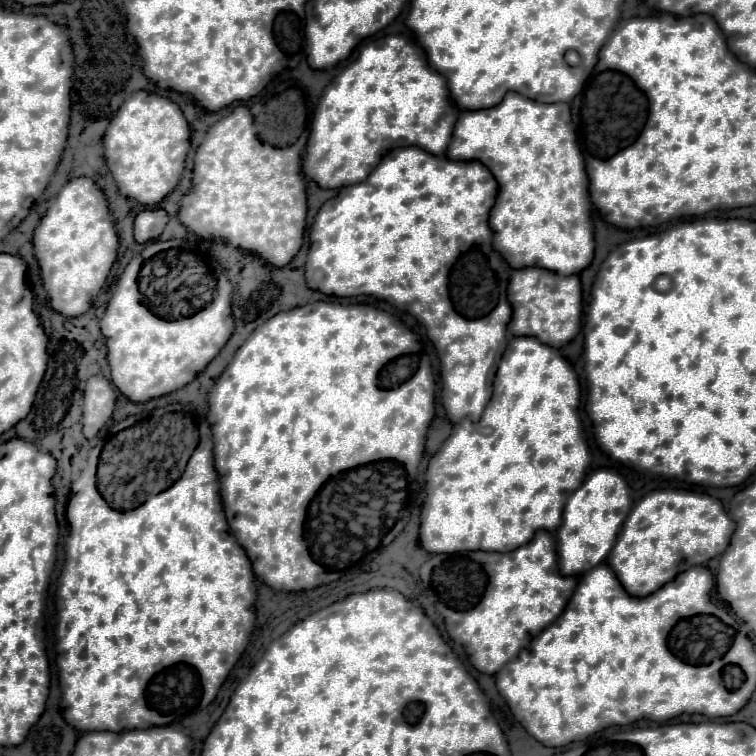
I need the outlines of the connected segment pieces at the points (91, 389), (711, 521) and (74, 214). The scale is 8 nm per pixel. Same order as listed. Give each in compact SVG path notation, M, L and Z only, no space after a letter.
M93 376L87 380L83 396L83 434L93 438L105 422L111 418L115 406L115 390L105 376Z
M655 490L623 522L623 530L607 556L607 566L615 570L615 576L629 594L643 598L683 570L719 556L727 548L733 530L735 522L729 520L719 500L693 490Z
M89 178L67 182L61 192L49 200L49 208L33 232L33 250L51 310L69 318L87 312L107 280L117 258L117 248L115 224L111 222L111 212L101 190Z

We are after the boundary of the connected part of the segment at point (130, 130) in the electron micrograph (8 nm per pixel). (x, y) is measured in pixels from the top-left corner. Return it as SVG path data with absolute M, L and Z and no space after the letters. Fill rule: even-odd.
M135 92L117 110L105 136L105 166L119 194L141 206L157 206L179 182L189 150L189 126L177 104L157 94Z

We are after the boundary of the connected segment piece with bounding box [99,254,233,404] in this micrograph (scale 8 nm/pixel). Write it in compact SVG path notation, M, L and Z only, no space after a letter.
M143 254L135 256L127 264L99 322L101 334L107 344L111 382L135 404L143 404L147 400L171 394L189 384L219 354L219 350L225 346L233 332L231 306L225 300L225 296L231 294L233 286L225 276L217 280L215 300L205 306L205 310L199 310L197 314L181 320L163 320L143 304L143 296L139 294L137 274L141 270L141 264Z

